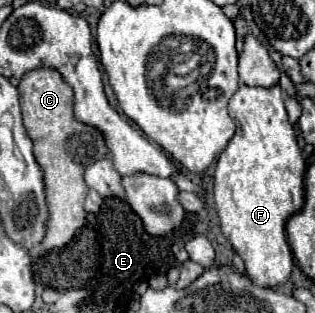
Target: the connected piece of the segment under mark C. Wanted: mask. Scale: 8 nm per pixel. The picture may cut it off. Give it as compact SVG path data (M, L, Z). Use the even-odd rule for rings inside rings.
M53 69L29 71L19 81L17 89L21 97L25 131L33 139L33 153L45 179L45 199L49 219L41 245L45 249L59 249L67 245L73 239L75 231L85 223L83 201L89 189L83 181L83 171L93 161L107 157L107 147L103 135L97 129L79 123L73 117L73 89L61 79L57 71ZM69 149L73 149L73 157Z

